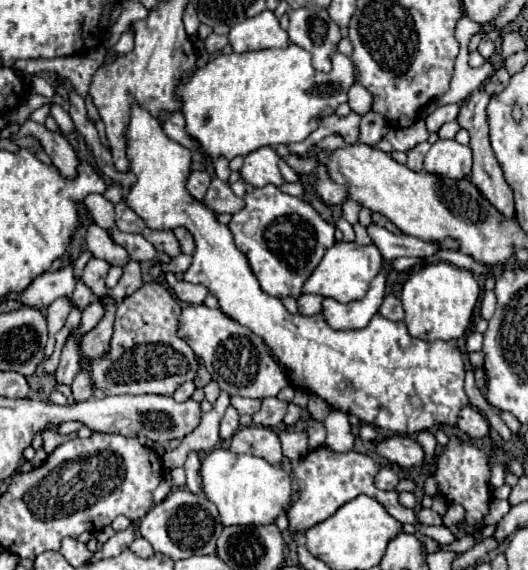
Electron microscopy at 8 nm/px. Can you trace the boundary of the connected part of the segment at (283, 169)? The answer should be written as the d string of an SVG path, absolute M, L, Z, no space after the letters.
M270 146L250 152L244 158L244 166L240 168L240 174L252 186L266 186L266 184L280 186L284 182L300 180L300 176Z

